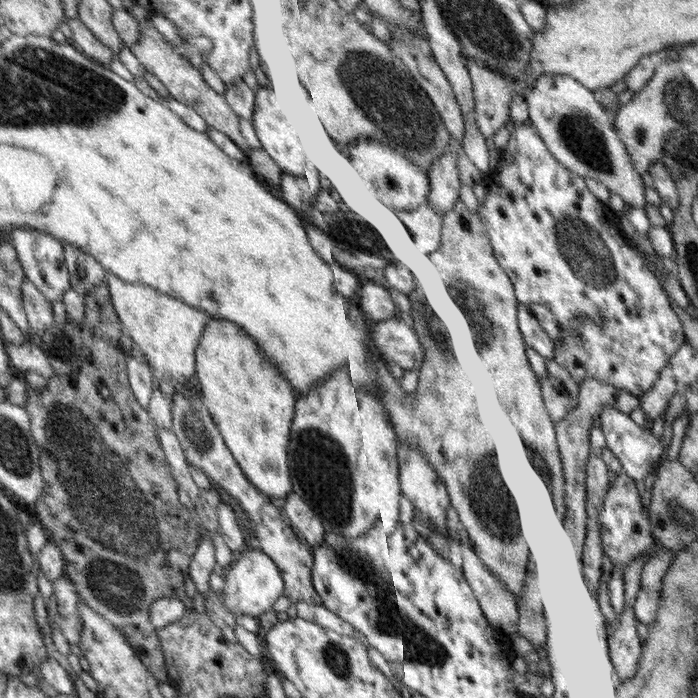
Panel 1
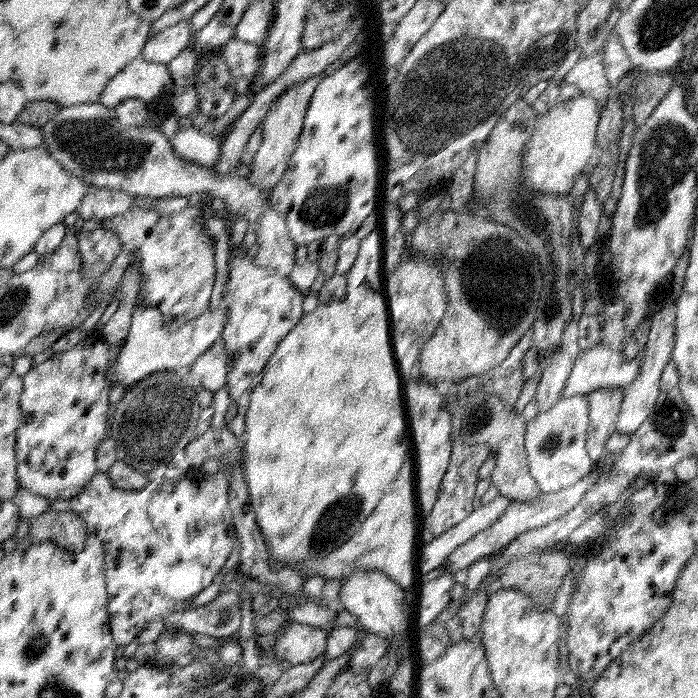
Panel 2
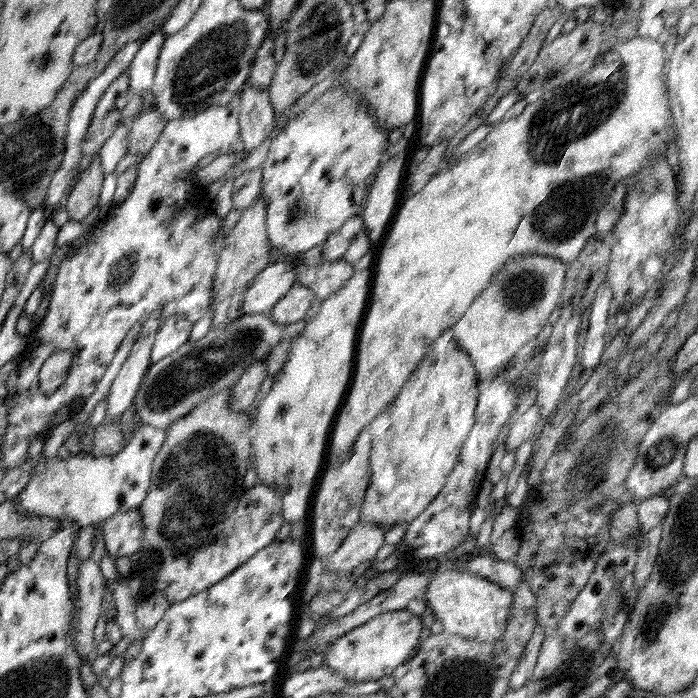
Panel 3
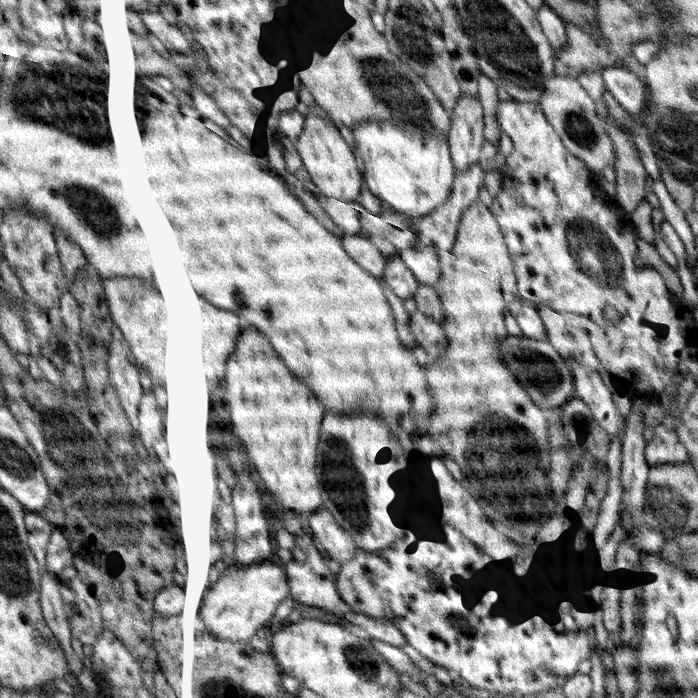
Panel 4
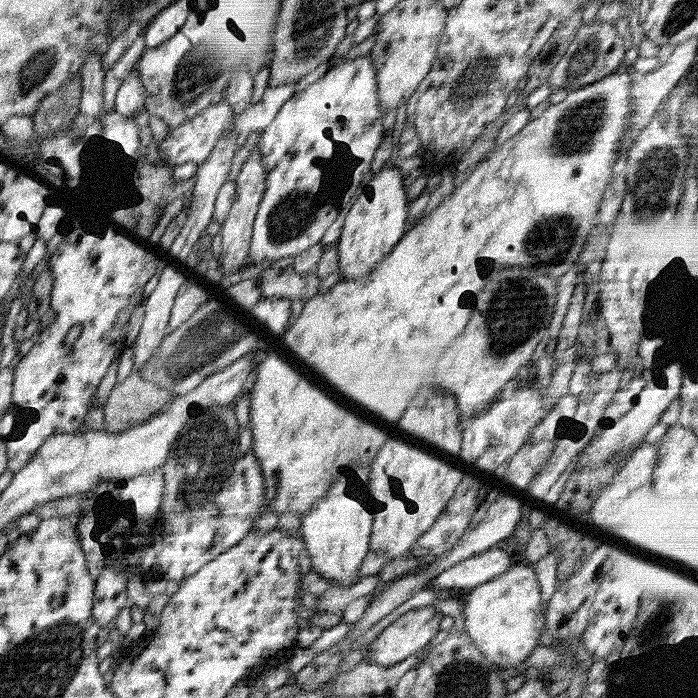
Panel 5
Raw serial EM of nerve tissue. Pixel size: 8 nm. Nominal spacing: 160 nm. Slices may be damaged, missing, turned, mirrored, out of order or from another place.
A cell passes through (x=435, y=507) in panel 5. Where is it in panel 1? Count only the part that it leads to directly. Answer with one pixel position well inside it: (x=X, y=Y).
(x=251, y=405)

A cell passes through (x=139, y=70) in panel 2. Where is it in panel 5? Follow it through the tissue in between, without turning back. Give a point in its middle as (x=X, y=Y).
(x=203, y=56)

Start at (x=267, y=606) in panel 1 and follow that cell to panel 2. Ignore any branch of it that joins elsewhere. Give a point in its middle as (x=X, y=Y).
(x=521, y=642)

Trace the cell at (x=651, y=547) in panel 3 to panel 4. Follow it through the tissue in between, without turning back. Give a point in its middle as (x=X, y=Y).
(x=52, y=608)

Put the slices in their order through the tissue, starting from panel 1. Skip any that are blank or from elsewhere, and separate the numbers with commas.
1, 4, 3, 5, 2

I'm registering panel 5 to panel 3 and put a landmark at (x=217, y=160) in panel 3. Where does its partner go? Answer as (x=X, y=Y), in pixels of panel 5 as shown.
(x=206, y=164)

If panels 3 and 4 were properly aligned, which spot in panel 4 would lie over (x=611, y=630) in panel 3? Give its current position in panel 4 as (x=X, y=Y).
(x=79, y=640)

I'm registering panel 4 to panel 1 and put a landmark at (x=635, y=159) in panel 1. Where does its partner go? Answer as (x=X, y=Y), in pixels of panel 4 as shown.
(x=638, y=155)

